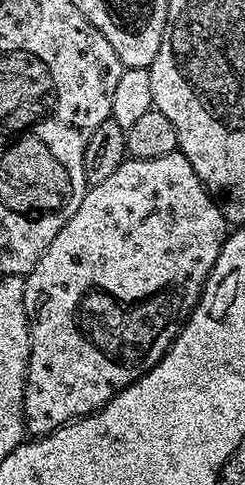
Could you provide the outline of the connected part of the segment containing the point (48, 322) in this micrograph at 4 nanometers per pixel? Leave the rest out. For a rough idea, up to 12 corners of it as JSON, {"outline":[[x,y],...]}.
{"outline":[[181,152],[88,188],[25,277],[23,423],[165,355],[229,236]]}

